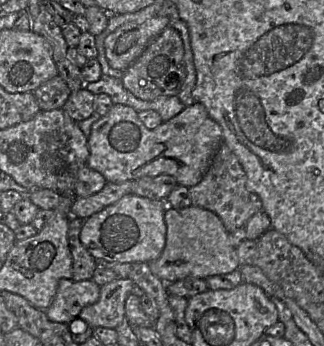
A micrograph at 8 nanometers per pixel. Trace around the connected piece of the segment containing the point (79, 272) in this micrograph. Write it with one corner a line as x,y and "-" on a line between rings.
71,216
68,228
68,244
72,255
72,279
74,281
91,280
97,268
97,261
85,249
80,232
84,219

